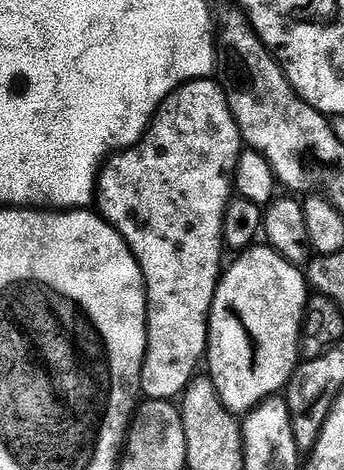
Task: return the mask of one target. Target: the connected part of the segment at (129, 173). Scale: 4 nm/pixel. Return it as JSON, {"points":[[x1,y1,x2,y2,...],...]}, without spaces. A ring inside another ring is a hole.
{"points":[[197,79,186,81,183,85,177,85,171,93,165,97,159,109,156,110,152,124,144,132,142,140,135,145,129,146,125,153,114,158,110,167,110,173,101,172,98,177,98,212,109,225,118,230,124,236,124,242,132,249,136,256,136,262,144,276,144,292,148,298,148,346,144,352,144,366,139,375,142,382,142,393,144,397,155,401,172,401,179,398,191,383,192,378,197,376,199,367,205,360,208,352,208,316,212,310,212,300,216,294,216,284,222,276,222,264,220,256,226,252,224,244,224,232,222,231,222,219,224,208,228,205,234,193,234,174,236,164,242,152,242,138,240,128,230,111,228,94,225,86,216,82,216,79]]}

